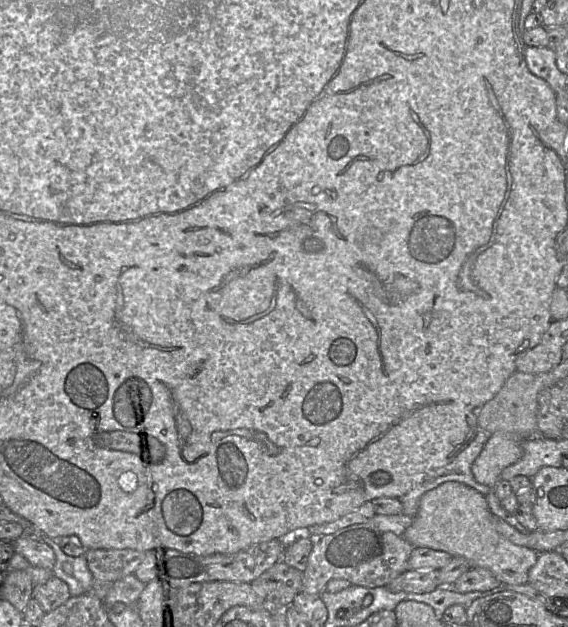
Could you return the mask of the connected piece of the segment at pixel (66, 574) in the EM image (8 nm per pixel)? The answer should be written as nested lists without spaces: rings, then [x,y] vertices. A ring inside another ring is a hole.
[[[65,554],[63,566],[55,562],[53,573],[67,583],[71,596],[85,594],[93,586],[93,576],[84,555],[73,557]]]

